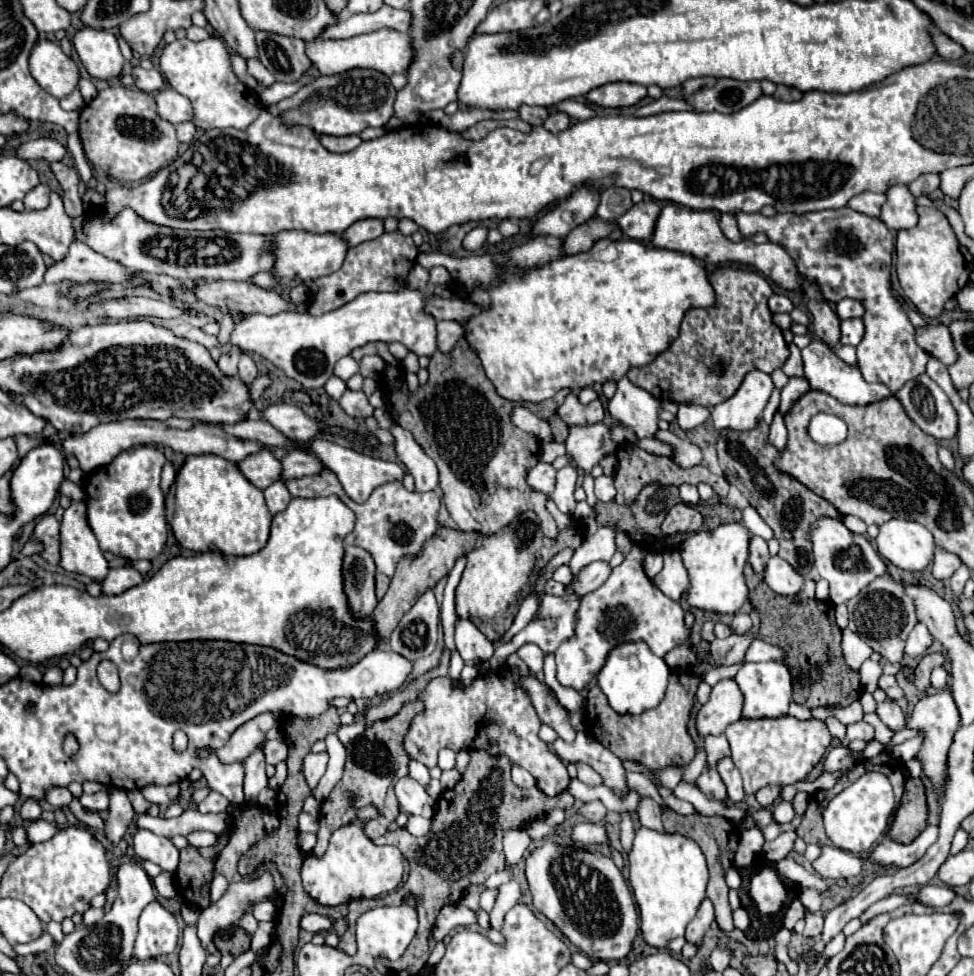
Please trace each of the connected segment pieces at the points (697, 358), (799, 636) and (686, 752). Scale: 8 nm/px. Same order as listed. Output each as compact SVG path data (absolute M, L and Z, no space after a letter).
M719 267L709 275L715 291L715 303L703 309L689 309L681 323L679 337L667 351L643 367L633 367L627 377L655 395L659 401L697 403L715 407L729 399L751 369L773 373L789 357L783 333L771 321L767 299L771 297L769 281L753 271Z
M747 563L745 579L749 587L749 599L753 609L761 615L761 627L757 639L763 639L771 645L787 651L787 669L793 679L793 701L807 707L807 703L819 703L819 697L825 697L825 703L851 703L861 697L859 673L849 669L841 653L841 629L833 623L825 607L815 601L795 605L795 597L785 597L773 593L761 579L755 575L753 567Z
M673 671L669 677L669 687L665 691L663 701L643 715L619 715L615 713L603 691L599 687L593 687L587 693L587 711L585 711L585 727L593 727L591 731L595 737L621 761L637 761L645 765L649 771L659 771L671 765L685 767L695 757L695 745L693 739L687 733L687 721L691 715L695 691L701 677L693 675L691 671Z

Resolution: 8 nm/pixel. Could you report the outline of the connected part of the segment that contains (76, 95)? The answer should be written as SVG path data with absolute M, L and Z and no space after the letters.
M75 89L67 99L63 99L63 101L61 101L61 107L63 107L65 111L81 111L81 109L85 107L85 101L83 101L79 89Z

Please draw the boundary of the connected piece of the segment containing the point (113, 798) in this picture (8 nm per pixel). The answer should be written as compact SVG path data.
M123 789L111 791L109 799L109 815L105 819L105 835L113 845L117 845L123 839L123 835L127 833L129 825L135 821L135 811Z

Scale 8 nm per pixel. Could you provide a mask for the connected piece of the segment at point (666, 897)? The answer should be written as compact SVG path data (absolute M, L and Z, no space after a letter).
M641 827L629 853L629 881L641 915L641 935L649 947L663 949L675 937L683 937L687 923L705 899L709 871L699 845L683 835L659 835Z

